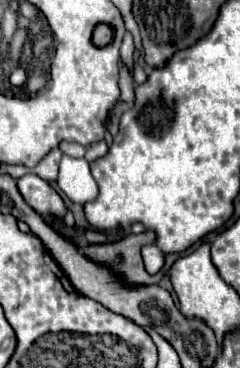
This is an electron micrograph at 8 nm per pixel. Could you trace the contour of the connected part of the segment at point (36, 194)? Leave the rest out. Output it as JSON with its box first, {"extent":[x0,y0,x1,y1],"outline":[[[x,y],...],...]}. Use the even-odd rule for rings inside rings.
{"extent":[18,173,66,217],"outline":[[[32,173],[24,175],[24,177],[18,179],[18,189],[20,189],[22,197],[26,199],[26,203],[34,211],[38,211],[40,215],[50,213],[50,215],[56,215],[56,217],[64,217],[66,205],[62,201],[62,197],[42,177],[32,175]]]}

